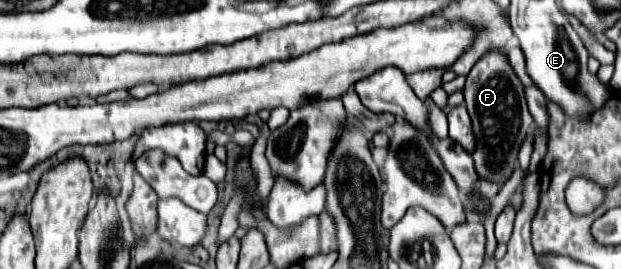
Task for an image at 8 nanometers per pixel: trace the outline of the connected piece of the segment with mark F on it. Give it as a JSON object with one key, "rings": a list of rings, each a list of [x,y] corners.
{"rings":[[[489,50],[479,58],[471,74],[467,76],[463,94],[477,140],[477,150],[473,152],[477,174],[479,178],[503,184],[517,164],[519,146],[523,144],[527,132],[533,128],[533,118],[527,110],[523,84],[513,72],[503,50]]]}

